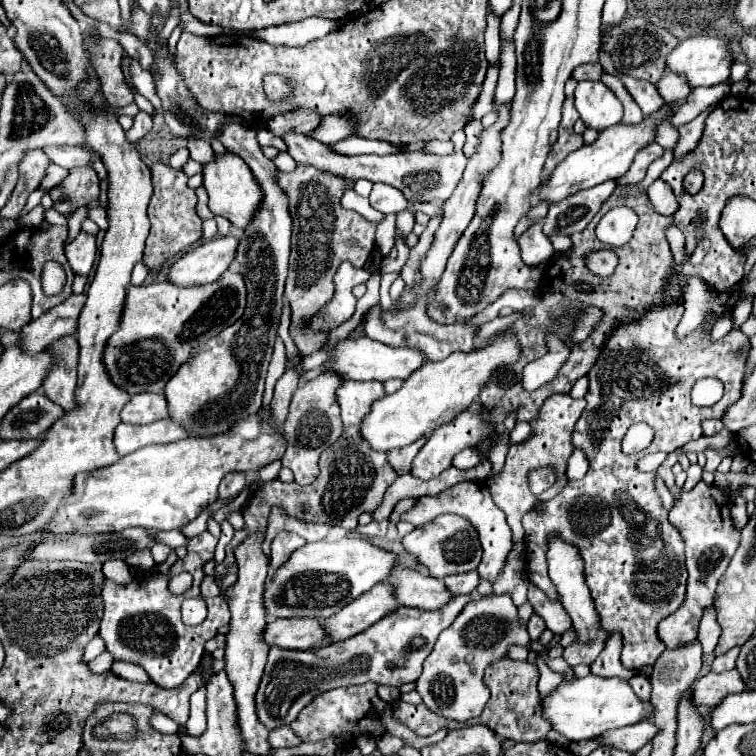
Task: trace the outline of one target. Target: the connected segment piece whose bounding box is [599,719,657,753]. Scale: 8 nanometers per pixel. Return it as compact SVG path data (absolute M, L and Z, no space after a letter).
M641 721L641 723L635 723L631 727L621 727L621 729L615 729L615 731L609 731L605 735L601 735L599 739L611 747L617 747L617 749L623 749L623 751L629 751L629 753L635 753L639 751L643 745L647 745L653 737L655 737L655 723L653 721Z

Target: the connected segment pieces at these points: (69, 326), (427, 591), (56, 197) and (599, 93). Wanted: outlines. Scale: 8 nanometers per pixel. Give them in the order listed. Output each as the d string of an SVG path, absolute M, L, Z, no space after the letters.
M71 295L65 303L49 309L39 319L21 329L23 347L31 353L41 351L63 335L77 335L77 317L85 305L85 295Z
M415 569L393 571L387 583L395 585L395 595L405 607L419 607L423 611L435 611L451 601L451 591L443 581L423 575Z
M75 167L69 171L69 175L63 179L61 185L51 189L53 207L69 217L75 209L89 205L95 201L101 193L101 179L91 167Z
M581 81L575 89L575 107L583 123L595 131L617 125L623 117L623 107L613 91L599 81Z

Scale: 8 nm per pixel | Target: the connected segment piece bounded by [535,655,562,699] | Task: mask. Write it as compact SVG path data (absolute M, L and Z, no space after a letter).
M537 655L537 667L539 667L539 681L538 681L538 691L543 699L549 697L555 688L562 682L562 675L559 673L551 672L547 663Z

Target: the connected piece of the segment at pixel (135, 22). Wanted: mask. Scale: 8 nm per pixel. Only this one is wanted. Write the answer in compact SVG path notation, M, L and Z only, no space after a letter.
M133 9L133 17L131 17L131 23L125 27L125 31L137 35L139 39L147 39L147 33L149 33L149 15L143 11L139 13L137 9Z

